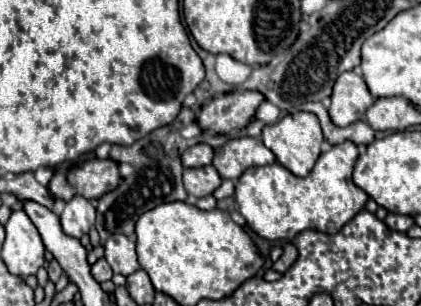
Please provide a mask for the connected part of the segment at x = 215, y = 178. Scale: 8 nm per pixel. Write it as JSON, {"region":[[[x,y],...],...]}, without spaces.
{"region":[[[213,165],[207,167],[197,167],[197,169],[185,169],[183,171],[183,183],[185,183],[185,191],[193,197],[205,197],[211,195],[219,185],[221,185],[221,177],[217,173],[217,169]]]}

